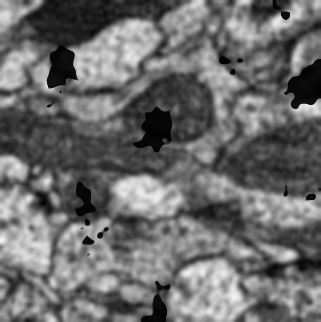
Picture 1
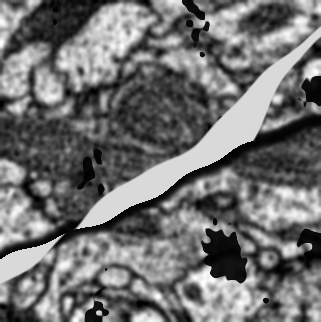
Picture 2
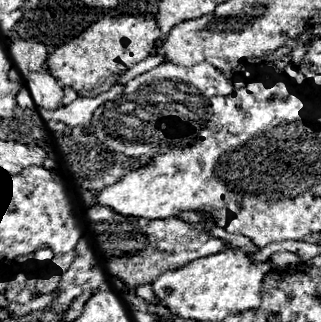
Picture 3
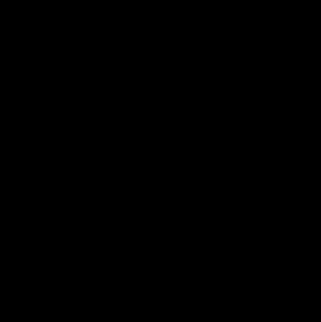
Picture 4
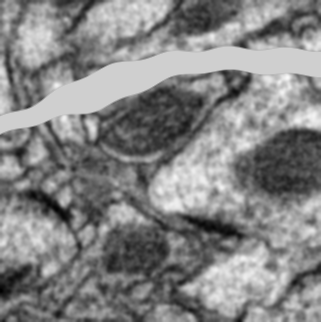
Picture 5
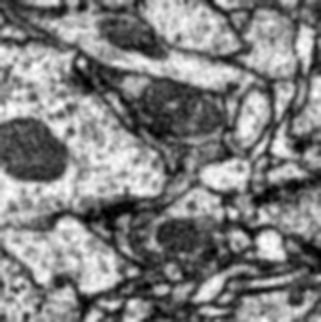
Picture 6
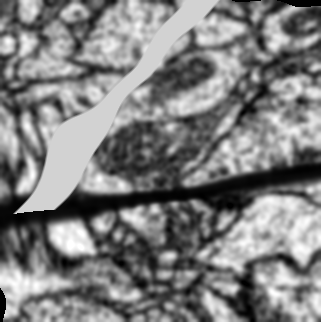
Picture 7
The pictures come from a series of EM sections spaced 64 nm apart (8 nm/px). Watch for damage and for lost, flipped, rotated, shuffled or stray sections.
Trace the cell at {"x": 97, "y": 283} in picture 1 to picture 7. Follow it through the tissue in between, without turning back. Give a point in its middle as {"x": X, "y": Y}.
{"x": 168, "y": 257}

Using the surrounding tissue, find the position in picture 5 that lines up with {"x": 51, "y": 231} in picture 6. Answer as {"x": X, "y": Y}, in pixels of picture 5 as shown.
{"x": 271, "y": 244}

